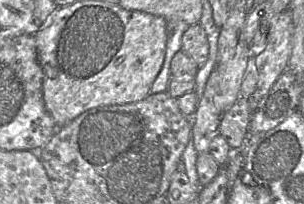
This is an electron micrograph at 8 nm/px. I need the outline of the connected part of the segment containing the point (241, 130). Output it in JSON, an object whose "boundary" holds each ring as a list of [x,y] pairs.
{"boundary":[[[239,97],[230,109],[222,113],[219,134],[232,150],[239,150],[245,145],[251,115],[252,107],[248,97]]]}

